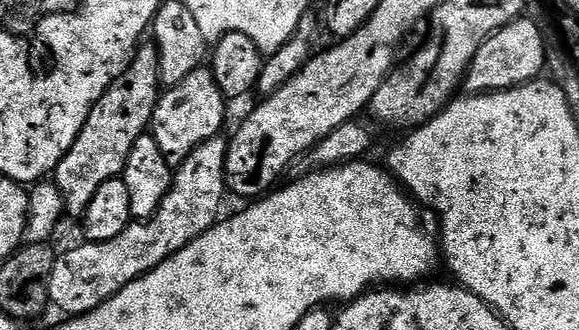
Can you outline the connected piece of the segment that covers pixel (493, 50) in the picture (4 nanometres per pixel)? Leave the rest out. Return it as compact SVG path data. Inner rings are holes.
M530 17L514 19L501 30L494 31L477 49L465 76L466 90L473 95L485 95L488 91L504 91L533 82L544 74L547 66L545 41Z

